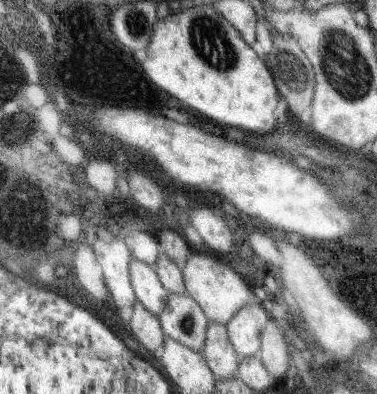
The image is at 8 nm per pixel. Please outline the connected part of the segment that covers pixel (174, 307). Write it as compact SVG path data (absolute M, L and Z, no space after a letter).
M169 294L164 310L157 315L165 336L200 353L208 340L209 317L190 294Z

